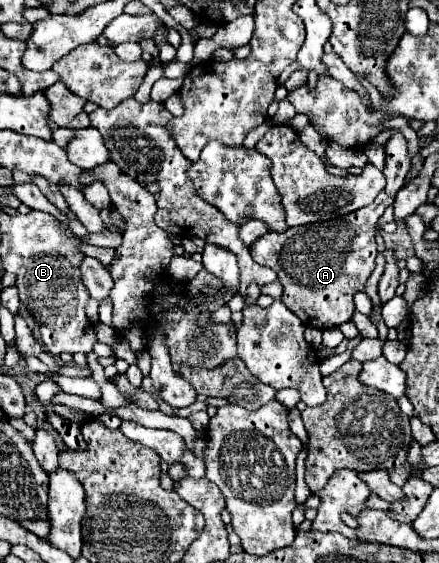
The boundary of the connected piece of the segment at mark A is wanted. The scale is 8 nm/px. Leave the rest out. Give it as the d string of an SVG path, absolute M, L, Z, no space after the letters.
M400 129L388 131L392 133L386 143L384 175L388 177L388 183L370 205L352 211L342 219L290 227L284 233L268 231L250 245L254 261L276 271L284 287L282 301L286 303L286 307L296 313L308 327L332 329L350 321L354 313L352 297L366 285L366 279L374 271L374 259L378 255L374 233L378 229L378 219L384 209L394 203L394 197L402 189L404 179L410 171L410 153L406 137Z

